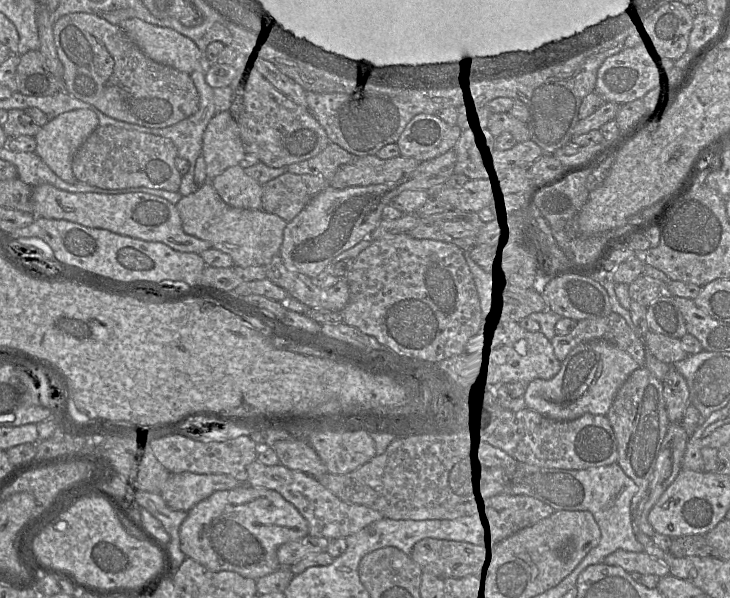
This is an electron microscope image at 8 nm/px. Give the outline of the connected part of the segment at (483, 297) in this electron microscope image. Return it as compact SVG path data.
M467 251L463 255L476 289L478 314L496 311L501 303L500 286L470 258Z

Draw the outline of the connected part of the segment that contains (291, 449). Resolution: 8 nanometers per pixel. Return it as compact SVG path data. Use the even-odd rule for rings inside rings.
M280 440L271 446L276 452L280 464L296 471L301 471L313 477L319 477L327 472L314 448L301 440Z

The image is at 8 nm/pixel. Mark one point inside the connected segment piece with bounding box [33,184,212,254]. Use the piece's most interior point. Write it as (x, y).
(148, 217)

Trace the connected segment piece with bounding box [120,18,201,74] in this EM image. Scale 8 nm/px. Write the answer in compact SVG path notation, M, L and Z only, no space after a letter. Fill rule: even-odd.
M130 18L120 24L121 29L151 60L191 74L201 59L197 45L188 37L167 27Z

